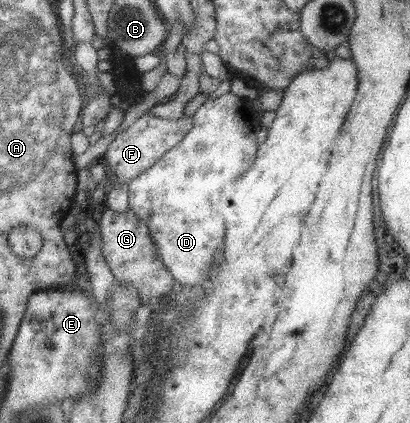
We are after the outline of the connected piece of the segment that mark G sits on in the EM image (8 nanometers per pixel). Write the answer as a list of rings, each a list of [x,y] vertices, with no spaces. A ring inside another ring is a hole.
[[[106,205],[98,226],[101,228],[103,255],[113,276],[122,285],[134,285],[140,293],[142,305],[150,303],[153,306],[158,304],[162,297],[170,296],[174,278],[159,258],[157,246],[145,220],[132,212],[114,212]]]

